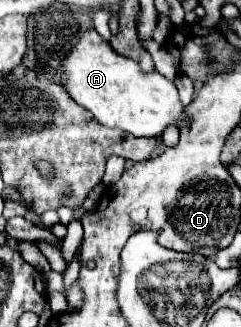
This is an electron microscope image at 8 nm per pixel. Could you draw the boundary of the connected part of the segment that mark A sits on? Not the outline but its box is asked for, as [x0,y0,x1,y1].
[61,29,191,137]

